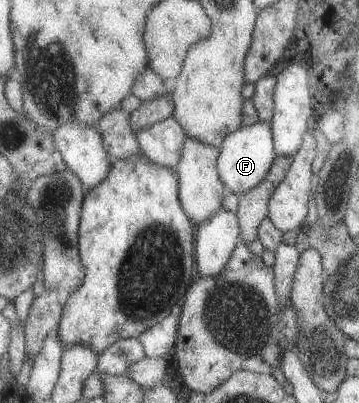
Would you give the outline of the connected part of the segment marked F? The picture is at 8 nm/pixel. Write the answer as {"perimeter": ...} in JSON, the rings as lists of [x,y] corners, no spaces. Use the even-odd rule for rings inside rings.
{"perimeter":[[[260,122],[251,126],[244,125],[241,130],[228,135],[220,149],[219,174],[226,187],[228,187],[228,191],[232,191],[239,197],[265,181],[273,166],[273,161],[278,156],[271,127],[267,127]]]}

